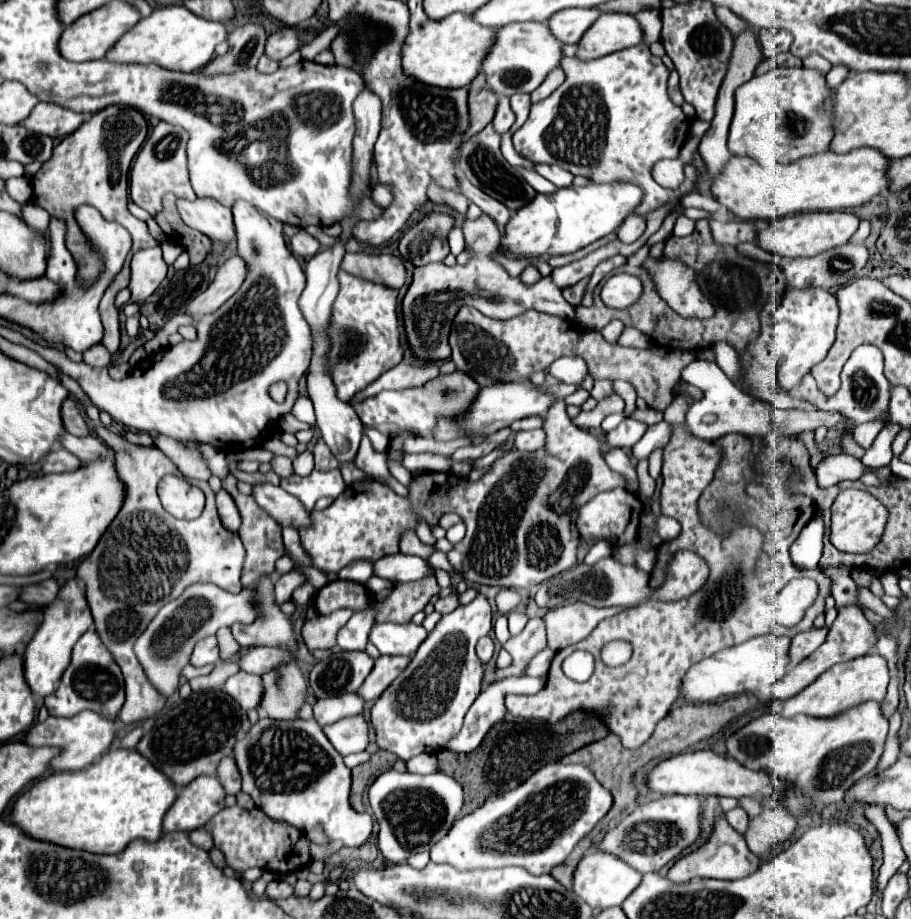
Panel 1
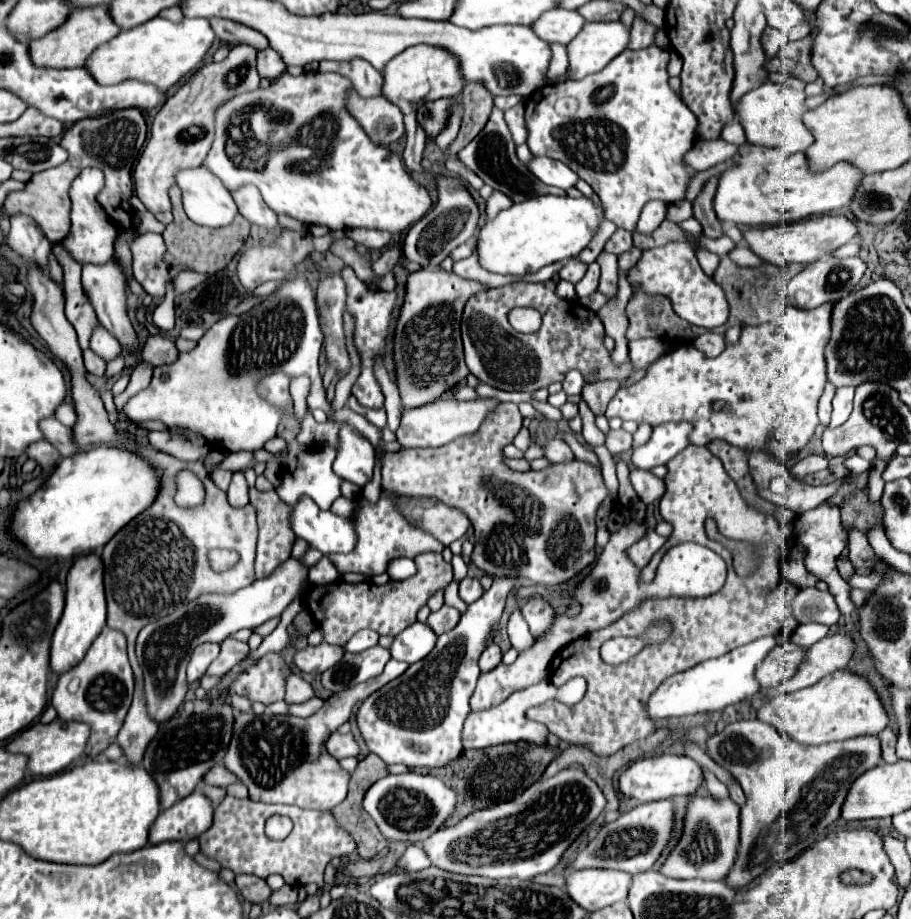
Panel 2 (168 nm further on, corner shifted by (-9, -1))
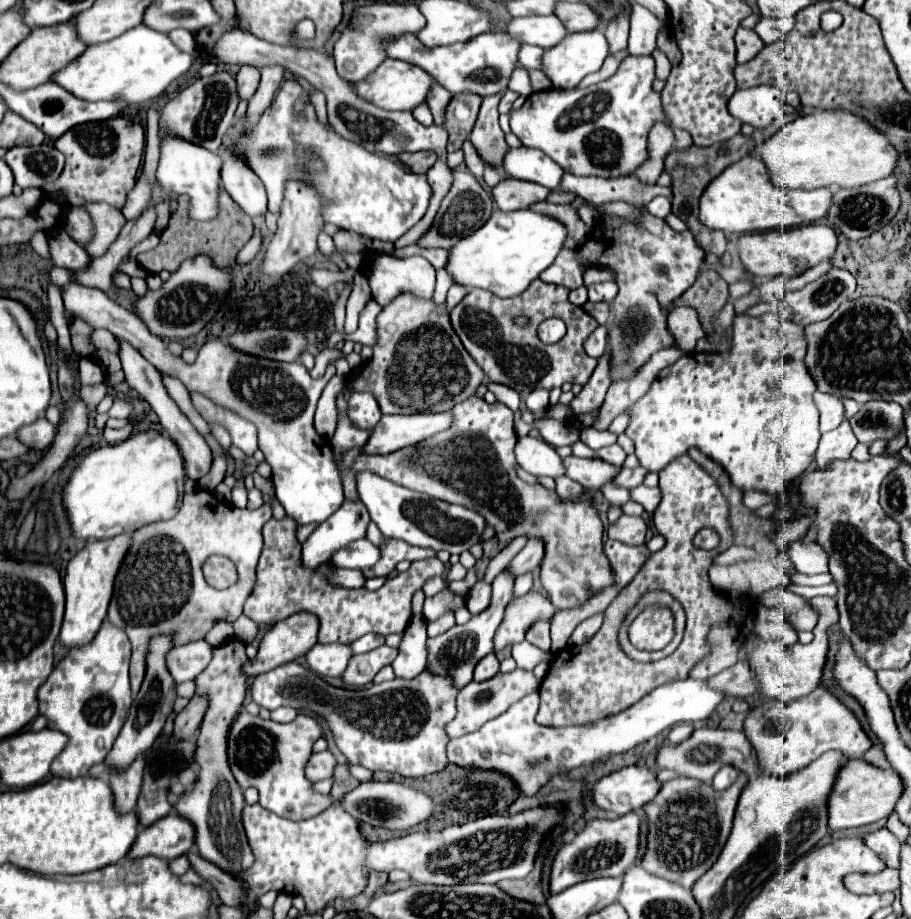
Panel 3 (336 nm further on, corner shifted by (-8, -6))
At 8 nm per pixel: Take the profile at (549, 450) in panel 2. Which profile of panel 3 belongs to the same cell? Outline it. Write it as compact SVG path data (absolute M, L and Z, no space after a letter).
M567 456L563 464L567 468L567 476L571 480L577 480L583 486L589 486L589 490L599 490L599 486L607 484L621 472L621 466L609 464L605 460L595 460L595 458L585 460L585 458Z

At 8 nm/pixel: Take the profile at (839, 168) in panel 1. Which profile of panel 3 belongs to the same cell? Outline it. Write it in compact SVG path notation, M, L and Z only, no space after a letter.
M745 156L743 160L731 164L723 170L699 198L699 222L711 230L721 230L725 234L743 234L775 228L791 228L801 224L811 224L821 220L831 206L831 190L783 190L777 188L755 156Z

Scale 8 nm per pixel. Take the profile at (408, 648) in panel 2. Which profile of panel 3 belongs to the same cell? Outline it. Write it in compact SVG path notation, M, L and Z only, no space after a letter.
M413 616L409 626L405 628L405 636L399 644L399 654L391 664L397 678L411 680L411 678L419 676L419 672L425 670L425 660L427 660L425 642L427 642L425 618Z

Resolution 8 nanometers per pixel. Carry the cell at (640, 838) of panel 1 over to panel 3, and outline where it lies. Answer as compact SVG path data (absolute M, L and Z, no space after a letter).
M635 812L619 816L615 820L589 820L571 842L563 842L557 850L551 874L549 892L557 894L573 884L603 878L603 876L623 876L629 866L635 864L639 844L639 816Z

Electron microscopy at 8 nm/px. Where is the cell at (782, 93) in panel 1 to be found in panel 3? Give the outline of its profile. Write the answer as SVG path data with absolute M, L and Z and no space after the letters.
M775 86L737 90L729 100L729 112L753 128L767 128L785 104L785 94Z

